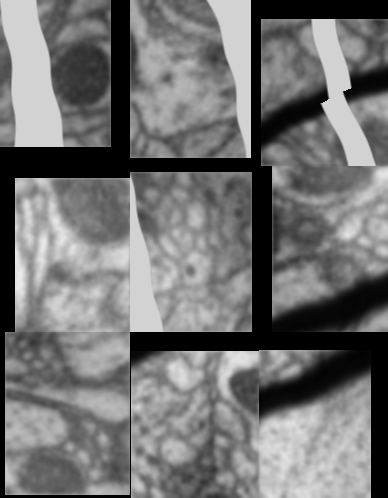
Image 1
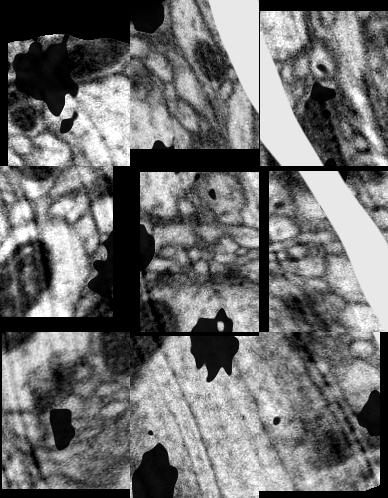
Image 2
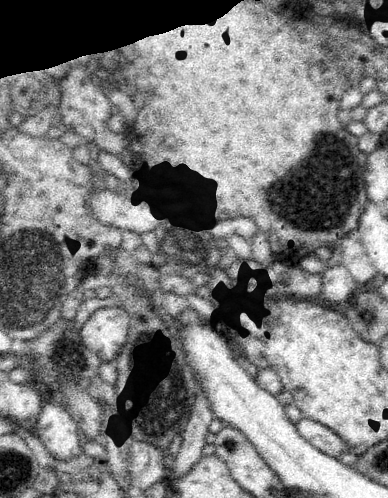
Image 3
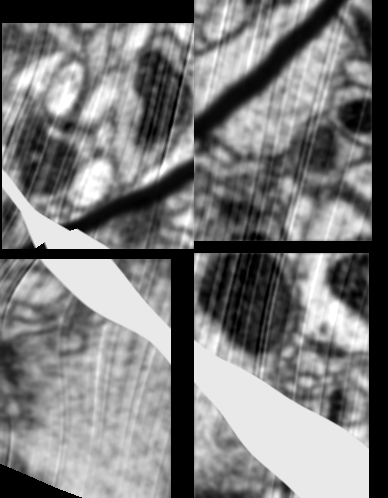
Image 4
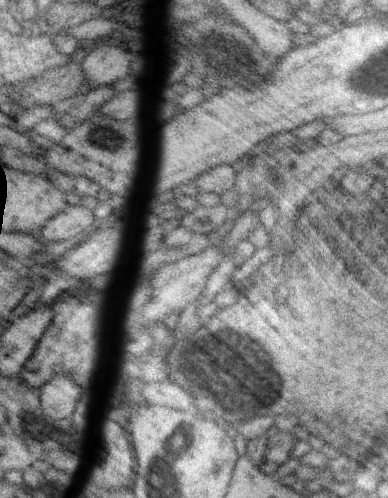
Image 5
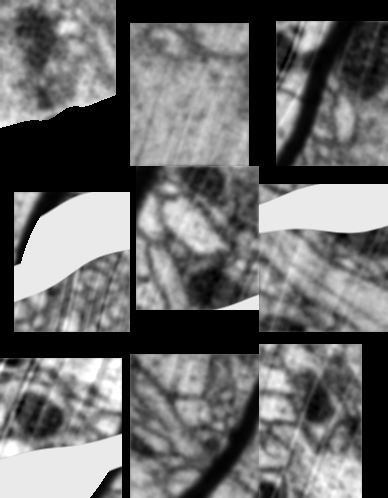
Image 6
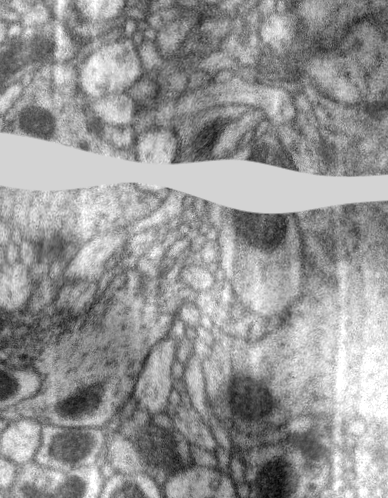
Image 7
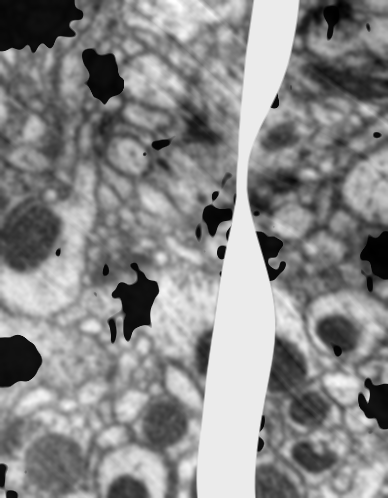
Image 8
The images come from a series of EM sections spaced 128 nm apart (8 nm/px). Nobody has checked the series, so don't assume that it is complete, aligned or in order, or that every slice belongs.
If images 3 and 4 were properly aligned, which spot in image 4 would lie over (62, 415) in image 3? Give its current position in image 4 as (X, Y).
(67, 84)

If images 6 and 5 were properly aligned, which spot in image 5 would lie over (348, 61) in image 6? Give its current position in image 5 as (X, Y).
(254, 388)

